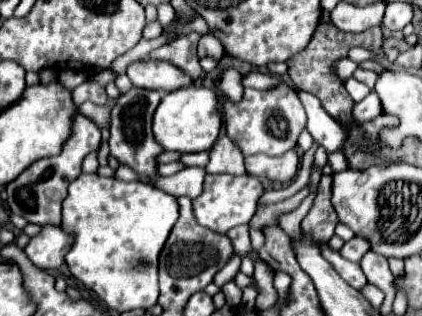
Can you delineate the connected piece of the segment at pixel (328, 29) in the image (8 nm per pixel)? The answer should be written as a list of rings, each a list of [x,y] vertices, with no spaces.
[[[332,21],[330,23],[320,23],[310,45],[298,53],[298,57],[294,61],[288,61],[290,65],[290,79],[294,81],[294,85],[300,89],[300,91],[308,91],[308,93],[314,93],[324,109],[334,117],[334,119],[340,119],[340,121],[350,121],[352,117],[352,108],[354,101],[348,94],[342,81],[338,81],[338,77],[334,77],[334,73],[330,73],[330,65],[338,59],[338,57],[344,57],[348,55],[348,49],[350,47],[360,46],[365,49],[381,49],[383,45],[383,34],[380,30],[380,26],[375,26],[361,33],[344,33],[340,31]]]

